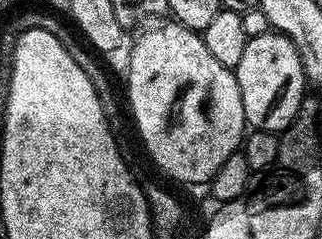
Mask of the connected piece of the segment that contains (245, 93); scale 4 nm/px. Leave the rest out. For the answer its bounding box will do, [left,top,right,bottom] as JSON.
[234,31,306,135]

